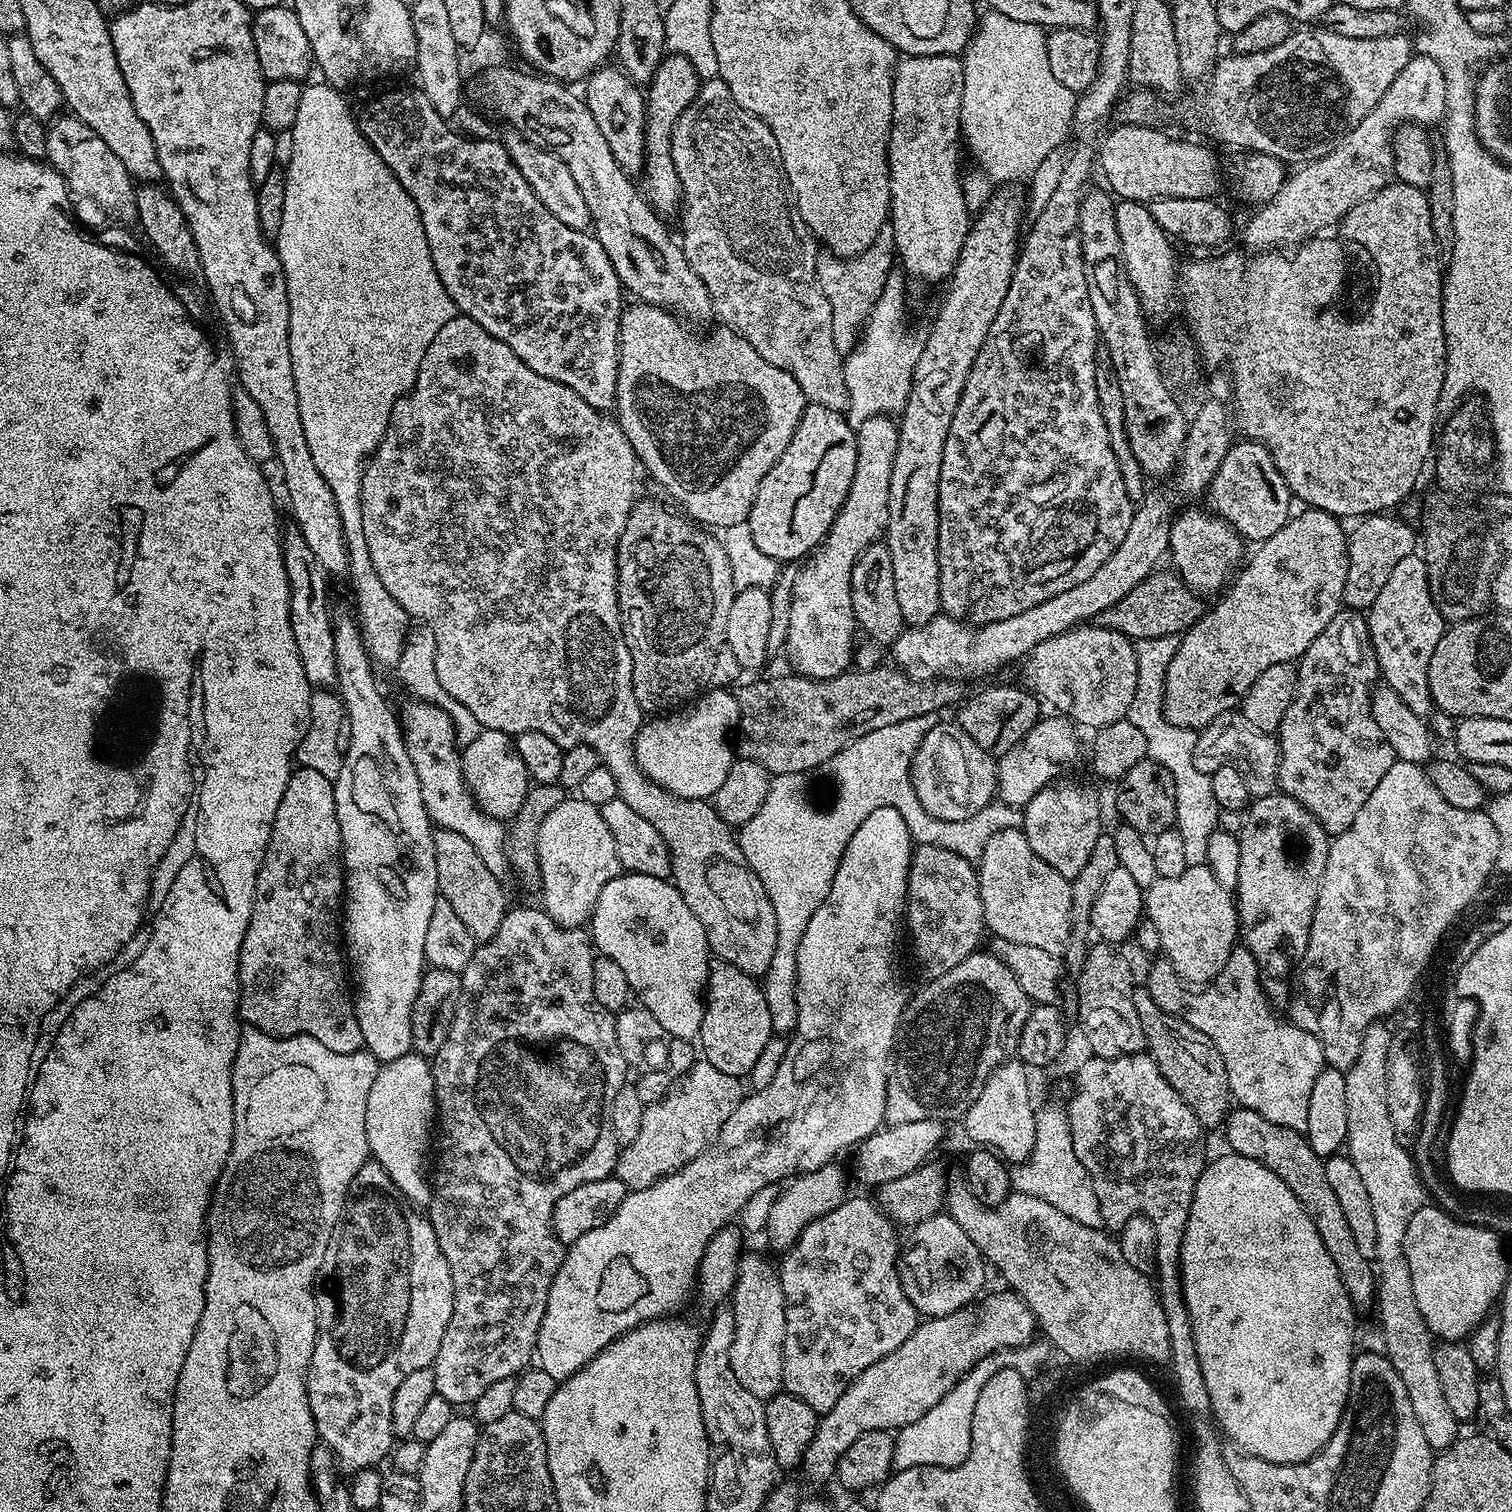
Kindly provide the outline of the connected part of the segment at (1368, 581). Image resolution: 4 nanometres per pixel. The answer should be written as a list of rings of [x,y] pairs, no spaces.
[[[1377,514],[1365,516],[1359,521],[1356,529],[1347,533],[1348,537],[1348,569],[1346,570],[1346,586],[1344,587],[1344,604],[1357,610],[1367,610],[1378,598],[1382,586],[1386,586],[1386,578],[1394,571],[1394,566],[1402,562],[1402,558],[1413,555],[1418,548],[1418,532],[1404,520],[1392,516],[1396,514]]]

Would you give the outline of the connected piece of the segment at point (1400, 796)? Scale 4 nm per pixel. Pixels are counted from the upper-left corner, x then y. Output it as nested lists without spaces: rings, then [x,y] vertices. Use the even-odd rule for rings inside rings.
[[[1398,759],[1390,766],[1390,770],[1386,770],[1382,782],[1374,786],[1370,798],[1366,798],[1362,810],[1358,810],[1350,830],[1331,837],[1326,858],[1326,870],[1322,874],[1314,914],[1308,927],[1308,945],[1304,951],[1304,957],[1298,962],[1300,981],[1294,984],[1290,992],[1290,999],[1286,1004],[1288,1007],[1287,1019],[1297,1024],[1302,1030],[1306,1030],[1306,1034],[1314,1034],[1314,1038],[1318,1038],[1327,1067],[1346,1070],[1354,1066],[1358,1058],[1358,1050],[1362,1050],[1364,1032],[1370,1025],[1375,1024],[1373,1017],[1380,1015],[1381,1012],[1386,1012],[1389,1008],[1396,1007],[1403,996],[1407,995],[1417,972],[1420,972],[1420,968],[1424,966],[1428,952],[1432,950],[1436,942],[1436,937],[1440,936],[1441,929],[1444,929],[1448,920],[1451,920],[1453,912],[1456,912],[1456,909],[1460,908],[1465,900],[1476,892],[1484,875],[1497,871],[1497,858],[1498,829],[1494,826],[1494,822],[1490,822],[1487,811],[1471,812],[1450,806],[1449,802],[1438,794],[1438,790],[1431,784],[1427,771],[1421,765]]]

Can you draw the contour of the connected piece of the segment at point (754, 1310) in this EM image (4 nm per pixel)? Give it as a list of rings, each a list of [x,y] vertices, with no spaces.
[[[745,1251],[736,1267],[736,1285],[732,1288],[730,1303],[734,1310],[734,1346],[730,1349],[730,1370],[750,1390],[754,1398],[767,1401],[778,1395],[784,1387],[784,1339],[786,1338],[786,1306],[782,1294],[780,1273],[775,1263],[771,1264],[756,1252]]]

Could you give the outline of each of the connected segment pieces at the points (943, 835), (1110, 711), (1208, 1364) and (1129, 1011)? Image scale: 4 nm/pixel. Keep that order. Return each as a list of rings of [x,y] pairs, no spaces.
[[[935,715],[906,718],[906,722],[894,722],[894,726],[870,730],[870,734],[862,734],[858,742],[850,742],[846,750],[830,761],[836,797],[829,808],[815,808],[804,797],[803,775],[772,776],[766,790],[766,802],[762,802],[758,814],[754,814],[750,822],[739,825],[742,854],[762,886],[766,886],[766,894],[774,906],[774,918],[778,918],[776,953],[770,958],[768,972],[762,978],[765,996],[795,997],[798,942],[802,942],[802,934],[814,910],[818,910],[818,906],[826,902],[826,894],[830,894],[846,842],[850,842],[854,830],[858,830],[874,810],[882,810],[882,806],[896,808],[916,844],[942,846],[973,862],[982,858],[986,842],[990,842],[994,834],[1023,825],[1021,809],[999,802],[958,822],[934,818],[934,814],[922,810],[922,802],[918,802],[918,794],[914,794],[912,785],[912,759],[918,746],[922,746],[922,738],[926,738],[937,723]]]
[[[1077,626],[1038,644],[1023,661],[1022,667],[1024,667],[1025,680],[1023,683],[1041,701],[1047,704],[1048,700],[1049,706],[1052,707],[1049,709],[1068,717],[1081,729],[1099,730],[1125,719],[1130,710],[1130,702],[1134,699],[1134,686],[1138,684],[1135,643],[1127,636],[1123,636],[1121,632],[1115,632],[1103,626]]]
[[[1227,1155],[1218,1157],[1213,1164],[1211,1161],[1198,1178],[1194,1202],[1190,1206],[1190,1218],[1186,1222],[1186,1234],[1180,1247],[1180,1281],[1184,1287],[1184,1301],[1190,1314],[1192,1333],[1196,1339],[1198,1366],[1202,1366],[1202,1378],[1206,1378],[1211,1415],[1216,1415],[1215,1423],[1219,1431],[1225,1437],[1228,1435],[1239,1451],[1275,1464],[1297,1464],[1309,1460],[1324,1449],[1342,1418],[1350,1390],[1350,1370],[1354,1355],[1352,1335],[1356,1332],[1358,1312],[1346,1294],[1346,1286],[1338,1274],[1338,1266],[1334,1266],[1334,1258],[1330,1258],[1330,1250],[1326,1250],[1322,1238],[1318,1238],[1318,1230],[1314,1230],[1310,1214],[1302,1210],[1302,1202],[1294,1198],[1290,1186],[1286,1186],[1286,1182],[1282,1182],[1274,1170],[1266,1170],[1266,1166],[1254,1158]]]
[[[1096,942],[1088,949],[1088,956],[1074,984],[1076,1006],[1074,1015],[1080,1019],[1080,1032],[1088,1043],[1089,1053],[1104,1060],[1129,1056],[1145,1051],[1142,1026],[1132,997],[1132,968],[1126,957],[1107,942]]]

